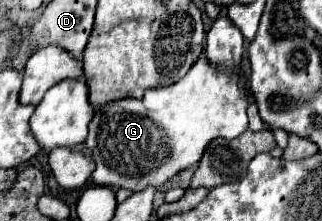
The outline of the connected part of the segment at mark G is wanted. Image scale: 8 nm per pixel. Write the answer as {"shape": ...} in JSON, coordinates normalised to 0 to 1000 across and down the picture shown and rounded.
{"shape":[[[634,253],[596,299],[596,317],[553,362],[540,389],[453,407],[441,452],[385,443],[311,480],[280,552],[280,597],[267,624],[267,661],[286,679],[298,724],[298,769],[286,787],[292,833],[342,842],[342,851],[398,851],[410,869],[447,860],[447,842],[497,851],[553,778],[621,733],[646,652],[671,624],[733,624],[770,579],[770,443],[758,389],[745,389],[758,353],[758,317],[683,317],[683,299],[658,299]]]}

